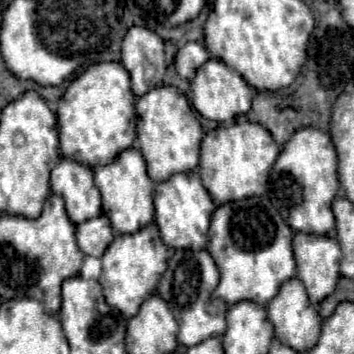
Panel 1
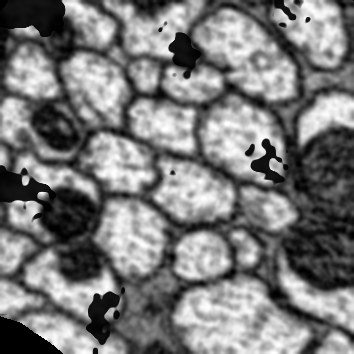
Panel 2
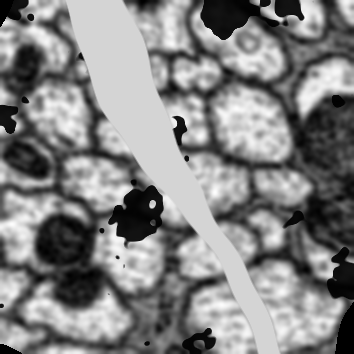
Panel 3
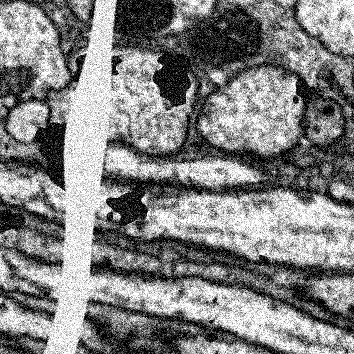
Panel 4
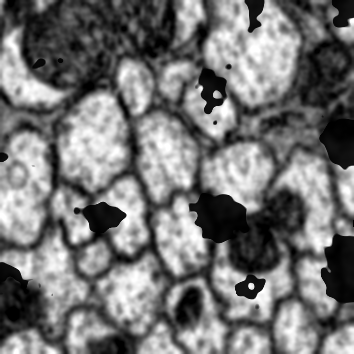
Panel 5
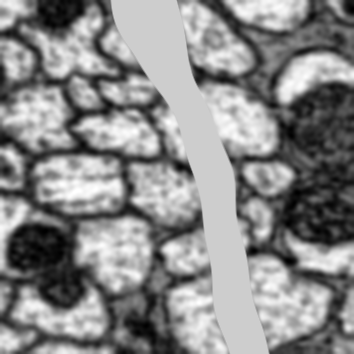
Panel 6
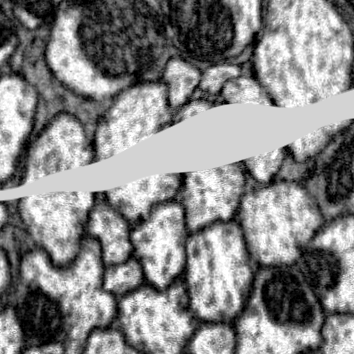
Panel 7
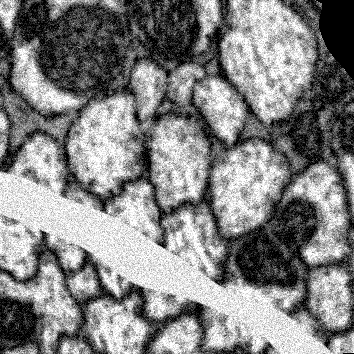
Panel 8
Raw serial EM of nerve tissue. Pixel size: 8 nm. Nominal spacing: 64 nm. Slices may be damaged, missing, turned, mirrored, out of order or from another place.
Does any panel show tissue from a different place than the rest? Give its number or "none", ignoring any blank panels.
4

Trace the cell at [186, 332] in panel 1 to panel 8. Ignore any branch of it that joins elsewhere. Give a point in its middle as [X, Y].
[180, 338]

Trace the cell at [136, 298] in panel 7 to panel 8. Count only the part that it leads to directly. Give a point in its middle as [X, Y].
[114, 331]

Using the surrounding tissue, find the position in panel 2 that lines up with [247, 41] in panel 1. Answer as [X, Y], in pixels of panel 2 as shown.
[230, 307]

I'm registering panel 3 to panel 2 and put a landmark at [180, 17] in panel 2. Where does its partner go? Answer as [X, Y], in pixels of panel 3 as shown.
[178, 7]

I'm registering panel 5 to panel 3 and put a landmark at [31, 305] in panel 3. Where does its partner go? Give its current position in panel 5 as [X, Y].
[316, 243]

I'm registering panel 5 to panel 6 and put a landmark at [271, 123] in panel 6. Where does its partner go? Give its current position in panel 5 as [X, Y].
[86, 103]

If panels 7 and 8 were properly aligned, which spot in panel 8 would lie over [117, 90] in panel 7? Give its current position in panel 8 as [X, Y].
[82, 102]

